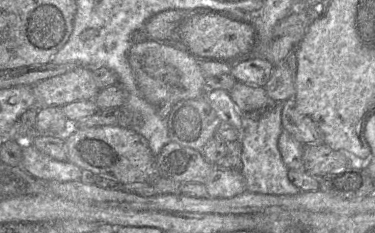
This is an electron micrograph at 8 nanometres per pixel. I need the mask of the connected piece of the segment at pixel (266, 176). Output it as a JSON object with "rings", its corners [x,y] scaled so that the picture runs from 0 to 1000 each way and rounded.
{"rings":[[[728,438],[728,451],[680,515],[656,519],[651,506],[637,631],[645,687],[643,738],[661,824],[720,837],[787,837],[803,824],[771,773],[771,721],[757,700],[741,635],[741,597],[755,562],[749,511],[752,442]]]}

